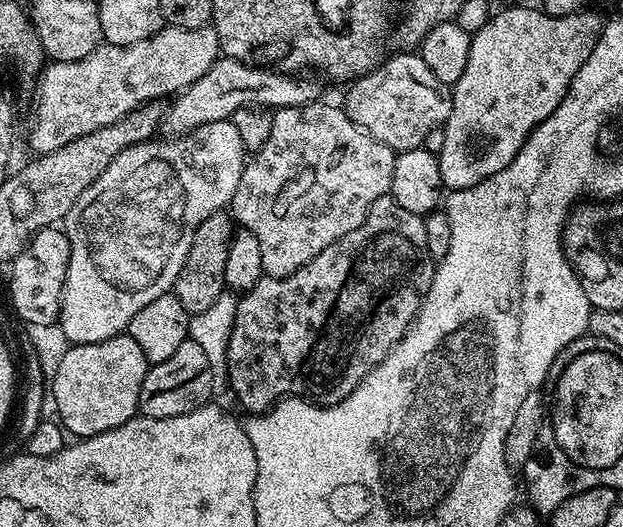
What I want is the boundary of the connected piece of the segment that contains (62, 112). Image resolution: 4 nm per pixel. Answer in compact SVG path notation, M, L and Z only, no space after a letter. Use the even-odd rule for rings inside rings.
M165 26L157 34L145 38L145 42L133 42L129 46L113 46L104 42L97 50L93 50L93 54L77 62L57 60L48 63L37 80L39 89L35 92L35 117L31 120L32 153L61 150L61 146L77 138L124 120L129 113L146 104L162 101L162 96L174 97L193 82L197 82L197 78L201 78L205 70L213 67L220 56L219 39L214 27L181 29Z

